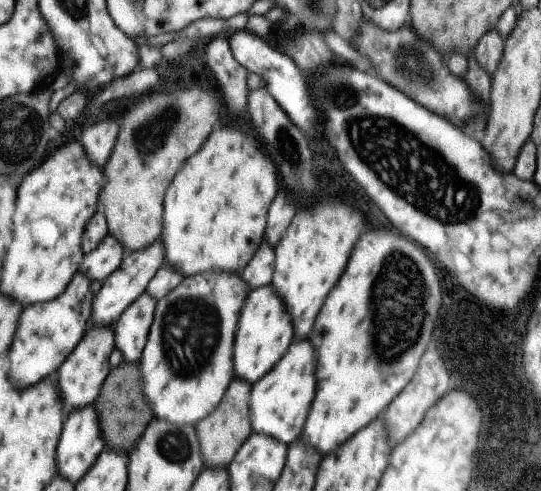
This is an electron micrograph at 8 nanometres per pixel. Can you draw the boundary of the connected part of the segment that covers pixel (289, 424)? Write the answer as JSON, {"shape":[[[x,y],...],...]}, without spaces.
{"shape":[[[295,338],[292,346],[289,347],[287,355],[280,360],[280,363],[276,364],[276,367],[263,379],[252,385],[251,416],[253,416],[254,432],[273,436],[275,440],[281,440],[283,444],[288,446],[302,436],[309,418],[309,410],[312,411],[311,404],[313,404],[317,394],[317,376],[315,376],[317,360],[315,360],[315,350],[313,348],[315,346],[313,346],[310,338],[305,338],[305,340]]]}

